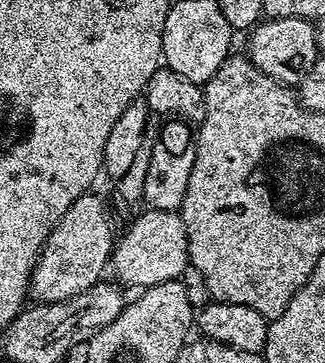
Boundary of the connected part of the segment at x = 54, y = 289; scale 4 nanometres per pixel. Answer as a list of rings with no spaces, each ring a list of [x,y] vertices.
[[[88,190],[79,196],[69,210],[57,222],[57,226],[49,234],[43,251],[39,253],[39,260],[31,272],[30,295],[40,304],[52,304],[73,298],[85,289],[104,279],[103,271],[108,271],[113,251],[113,236],[111,240],[111,216],[107,213],[107,204],[99,196],[94,196],[94,191]]]

